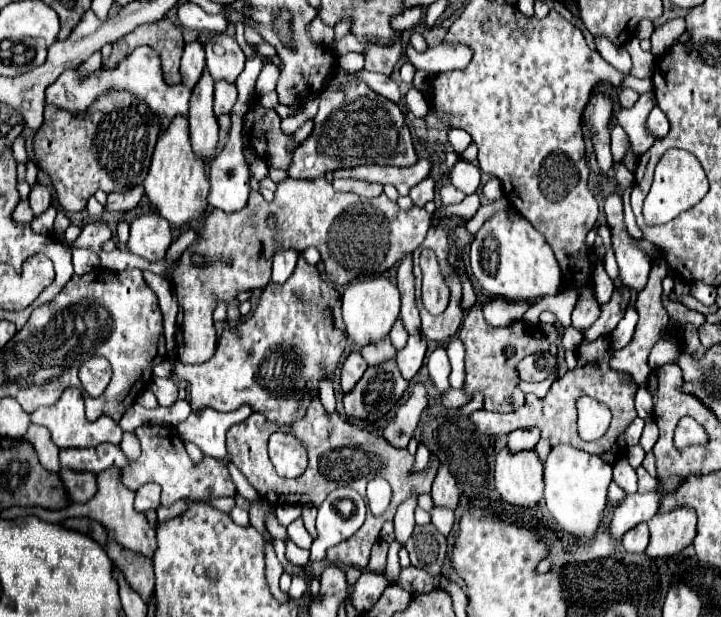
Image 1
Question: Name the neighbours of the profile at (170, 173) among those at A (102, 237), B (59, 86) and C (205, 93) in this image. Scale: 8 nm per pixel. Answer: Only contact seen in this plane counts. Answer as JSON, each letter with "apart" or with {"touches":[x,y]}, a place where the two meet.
{"A":"apart","B":{"touches":[172,120]},"C":{"touches":[191,145]}}

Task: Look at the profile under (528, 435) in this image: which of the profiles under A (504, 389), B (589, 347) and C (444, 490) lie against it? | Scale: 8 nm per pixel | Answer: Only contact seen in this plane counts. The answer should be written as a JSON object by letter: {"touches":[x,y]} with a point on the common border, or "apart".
{"A":"apart","B":{"touches":[526,428]},"C":"apart"}

